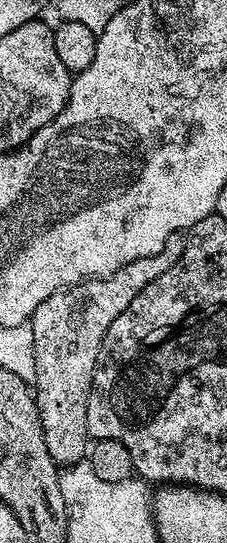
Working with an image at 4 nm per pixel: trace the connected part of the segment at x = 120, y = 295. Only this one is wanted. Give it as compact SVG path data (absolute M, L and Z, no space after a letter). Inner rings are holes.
M183 234L172 235L160 251L120 267L120 271L111 277L81 281L70 289L53 293L30 317L28 324L36 347L36 379L32 382L36 390L34 401L38 404L48 455L52 455L58 466L76 465L87 456L88 395L108 327L118 318L120 311L124 311L124 307L128 307L148 283L152 283L152 279L164 275L164 271L180 259L185 246Z

